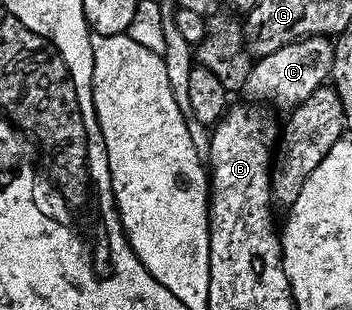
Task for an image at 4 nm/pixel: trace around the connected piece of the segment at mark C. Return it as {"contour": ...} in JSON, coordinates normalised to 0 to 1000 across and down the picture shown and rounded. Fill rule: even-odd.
{"contour":[[[881,113],[872,126],[847,126],[835,139],[807,145],[784,158],[784,171],[761,171],[741,181],[713,213],[705,235],[705,261],[688,277],[685,303],[702,306],[702,323],[733,326],[722,319],[759,319],[767,332],[781,332],[790,345],[832,352],[861,332],[901,281],[918,277],[938,255],[938,226],[949,206],[949,145],[923,113]]]}

